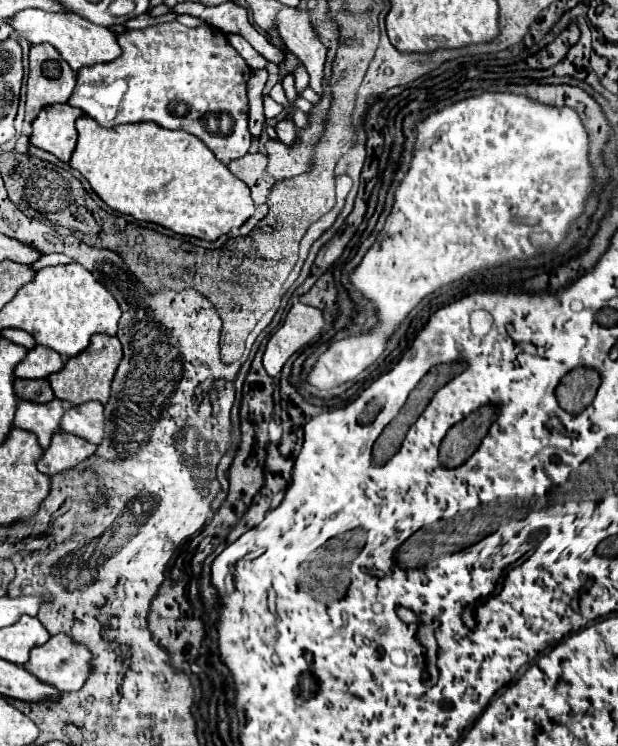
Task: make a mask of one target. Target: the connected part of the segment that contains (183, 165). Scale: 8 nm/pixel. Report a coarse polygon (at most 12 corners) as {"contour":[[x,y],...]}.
{"contour":[[76,121],[70,167],[118,213],[208,241],[254,213],[198,137]]}

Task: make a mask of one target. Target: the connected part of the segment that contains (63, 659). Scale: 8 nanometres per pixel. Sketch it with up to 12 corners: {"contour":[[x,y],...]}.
{"contour":[[68,635],[34,647],[22,667],[58,691],[86,681],[86,647]]}

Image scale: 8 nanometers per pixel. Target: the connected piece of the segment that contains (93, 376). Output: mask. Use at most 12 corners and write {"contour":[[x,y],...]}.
{"contour":[[118,337],[90,345],[48,377],[70,405],[108,401],[122,359]]}

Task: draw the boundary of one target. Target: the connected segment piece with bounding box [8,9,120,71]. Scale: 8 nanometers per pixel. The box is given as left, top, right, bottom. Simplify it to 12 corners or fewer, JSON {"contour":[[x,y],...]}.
{"contour":[[22,9],[8,23],[78,71],[120,55],[116,35],[76,13]]}

